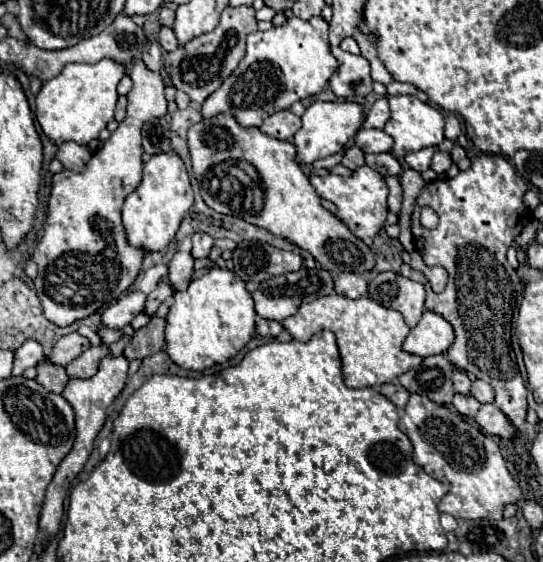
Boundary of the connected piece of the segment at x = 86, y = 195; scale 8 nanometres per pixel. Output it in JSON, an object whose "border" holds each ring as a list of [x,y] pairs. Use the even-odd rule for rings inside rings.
{"border":[[[141,59],[133,63],[129,77],[133,79],[133,89],[127,93],[127,117],[111,133],[109,141],[105,141],[103,147],[91,157],[85,171],[73,173],[69,169],[63,169],[61,173],[53,175],[45,235],[33,253],[39,265],[39,275],[33,281],[33,285],[41,299],[45,317],[59,327],[67,327],[73,321],[95,313],[103,305],[117,299],[123,291],[127,291],[133,285],[145,255],[143,249],[135,249],[127,243],[125,229],[121,225],[121,207],[125,197],[131,191],[135,191],[141,183],[141,125],[163,117],[167,113],[167,99],[163,95],[165,85],[161,75],[149,71]]]}

